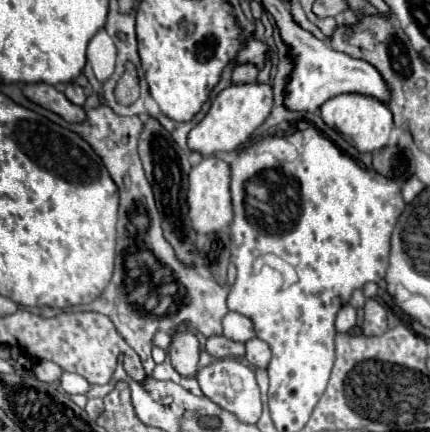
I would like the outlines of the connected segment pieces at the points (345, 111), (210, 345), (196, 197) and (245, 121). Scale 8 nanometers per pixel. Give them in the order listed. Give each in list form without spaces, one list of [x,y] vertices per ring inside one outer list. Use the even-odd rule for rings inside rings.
[[[359,93],[337,95],[329,101],[325,101],[321,105],[321,117],[331,129],[339,131],[343,135],[343,139],[347,143],[351,143],[361,153],[371,153],[371,151],[385,147],[389,133],[393,129],[393,115],[391,115],[389,107],[385,103],[373,99],[373,97],[359,95]]]
[[[213,335],[213,337],[209,337],[205,349],[207,349],[207,353],[209,353],[213,359],[245,357],[245,343],[237,343],[237,341],[225,339],[223,335]]]
[[[205,157],[189,173],[189,217],[197,233],[215,233],[229,227],[233,219],[231,193],[229,193],[229,165],[219,157]]]
[[[249,83],[249,85],[231,85],[223,89],[211,103],[211,109],[187,135],[187,145],[191,151],[201,155],[215,155],[221,151],[233,151],[243,145],[269,117],[273,105],[273,89],[269,85]]]

